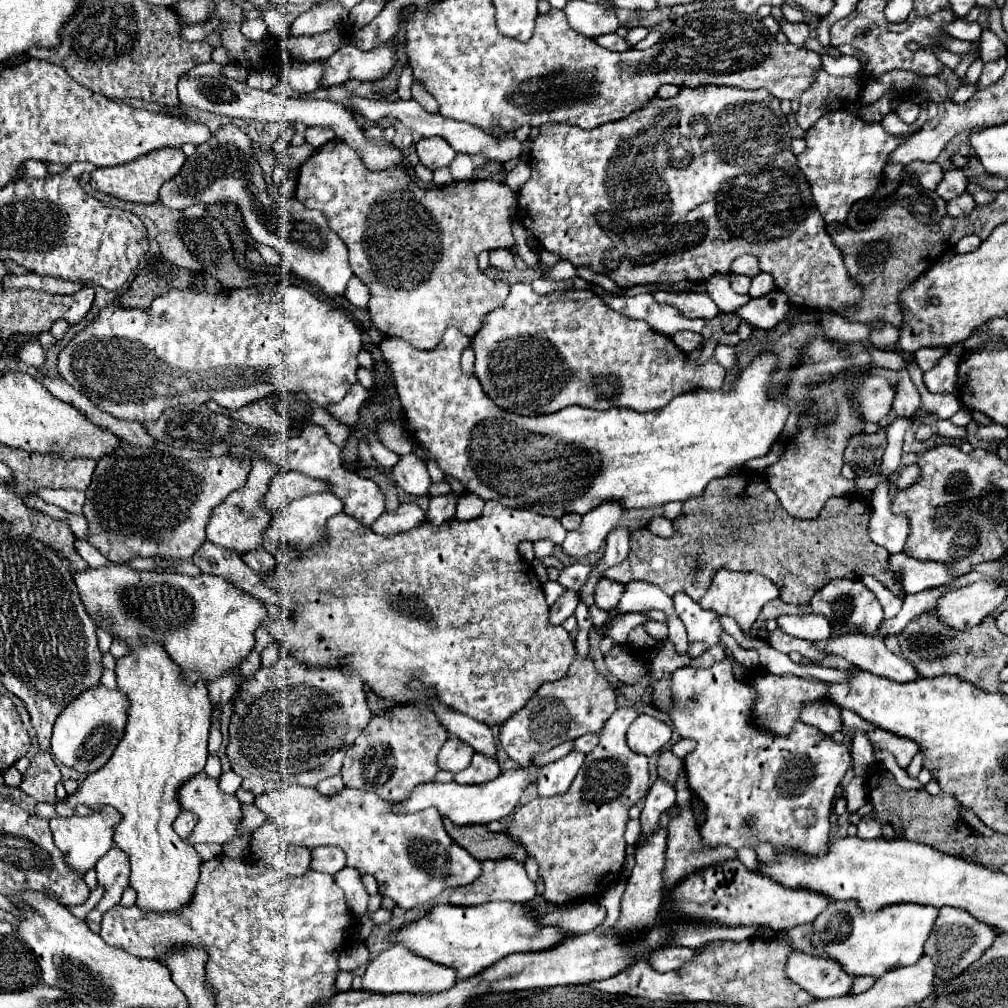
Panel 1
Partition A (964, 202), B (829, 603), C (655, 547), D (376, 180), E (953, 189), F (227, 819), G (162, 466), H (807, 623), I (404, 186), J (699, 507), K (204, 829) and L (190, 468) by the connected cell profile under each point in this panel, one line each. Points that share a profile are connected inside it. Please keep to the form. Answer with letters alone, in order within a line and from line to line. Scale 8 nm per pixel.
A
B
C J
D I
E
F K
G L
H

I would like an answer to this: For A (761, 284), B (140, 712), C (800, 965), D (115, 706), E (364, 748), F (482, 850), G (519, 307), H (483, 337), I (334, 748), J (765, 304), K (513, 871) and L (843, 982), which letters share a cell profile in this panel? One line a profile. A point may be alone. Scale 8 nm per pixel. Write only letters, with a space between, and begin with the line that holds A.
A
B
C L
D
E
F
G H
I
J
K

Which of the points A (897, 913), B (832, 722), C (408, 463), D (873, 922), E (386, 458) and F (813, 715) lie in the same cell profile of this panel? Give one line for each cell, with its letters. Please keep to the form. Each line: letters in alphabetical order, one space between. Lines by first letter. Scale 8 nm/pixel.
A D
B F
C
E

